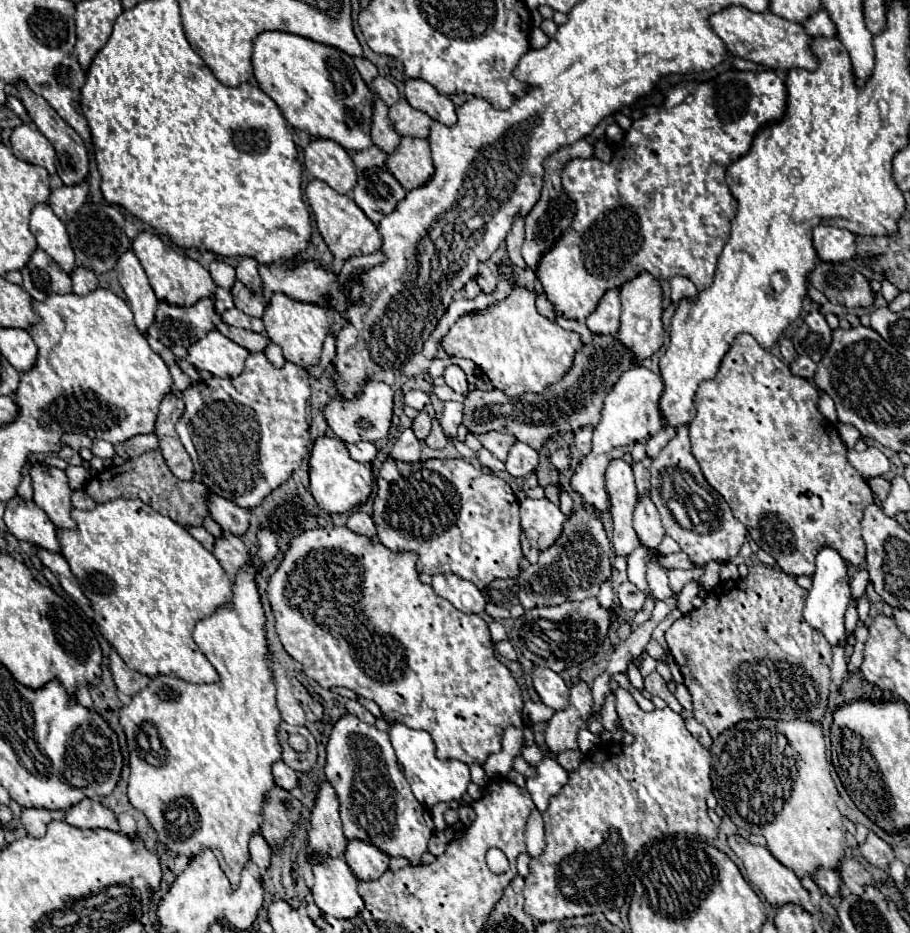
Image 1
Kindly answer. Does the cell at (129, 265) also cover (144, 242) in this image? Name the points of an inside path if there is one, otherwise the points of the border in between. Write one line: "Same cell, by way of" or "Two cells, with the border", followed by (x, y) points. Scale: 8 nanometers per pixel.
Two cells, with the border (131, 248), (133, 253), (139, 258), (158, 301)

